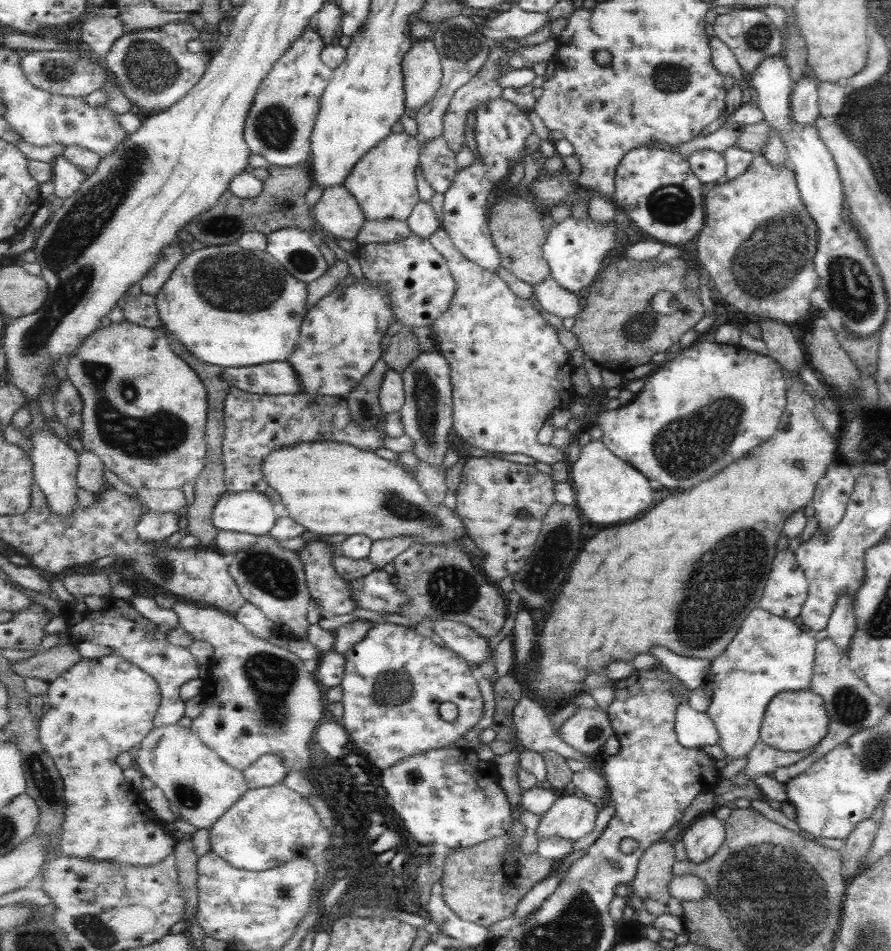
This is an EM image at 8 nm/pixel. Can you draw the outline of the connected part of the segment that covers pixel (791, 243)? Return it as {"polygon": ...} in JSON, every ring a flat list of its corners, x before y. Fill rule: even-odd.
{"polygon":[[757,153,737,178,726,180,723,184,709,185,704,206,706,221,700,230,700,237,695,241,697,260,707,270,724,302,735,306,737,311,749,312,761,319,792,323,803,317,811,306,809,294,816,285,812,258,817,250,817,231,801,205,793,170,784,165,773,167,763,154]]}

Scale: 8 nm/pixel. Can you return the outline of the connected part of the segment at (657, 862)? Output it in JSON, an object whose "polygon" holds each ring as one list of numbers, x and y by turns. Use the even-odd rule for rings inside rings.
{"polygon":[[658,840,645,852,630,892,643,902,646,910,656,917,662,914,682,916,682,901,670,893,670,882,676,875,676,850,668,841]]}

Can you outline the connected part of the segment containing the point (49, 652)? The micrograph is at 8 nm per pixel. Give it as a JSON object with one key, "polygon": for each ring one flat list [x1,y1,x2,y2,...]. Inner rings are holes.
{"polygon":[[73,644,43,650,37,656,12,662,13,671,20,678,35,678,50,683,63,676,69,668,79,664,83,655]]}

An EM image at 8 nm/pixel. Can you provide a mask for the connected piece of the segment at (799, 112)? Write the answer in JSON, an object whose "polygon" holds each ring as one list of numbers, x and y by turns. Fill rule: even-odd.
{"polygon":[[809,74,793,84,789,95,790,120,801,126,812,124,819,116,816,90,818,81]]}

